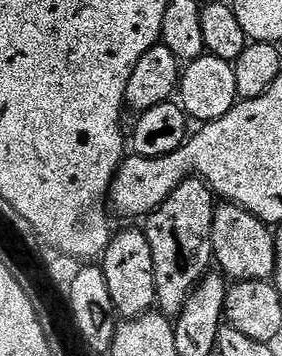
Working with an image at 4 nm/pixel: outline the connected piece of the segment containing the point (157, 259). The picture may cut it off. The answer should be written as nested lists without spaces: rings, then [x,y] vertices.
[[[189,177],[164,203],[145,219],[149,249],[153,249],[155,302],[160,315],[178,317],[185,301],[207,278],[213,267],[215,250],[211,234],[213,217],[207,211],[207,195],[211,188],[198,177]]]

